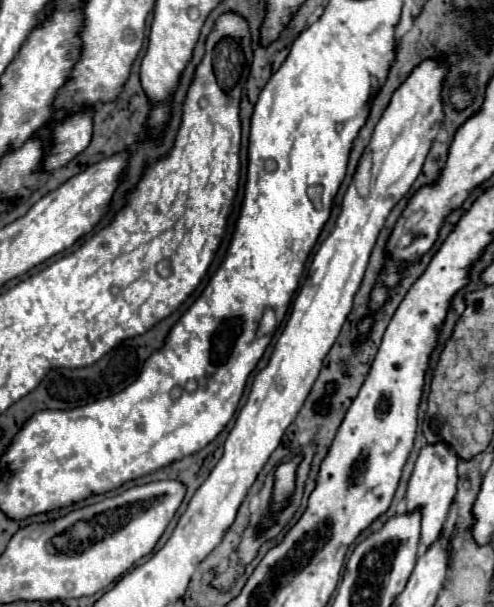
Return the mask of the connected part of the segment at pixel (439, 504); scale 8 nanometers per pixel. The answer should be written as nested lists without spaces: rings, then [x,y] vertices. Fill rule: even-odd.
[[[445,441],[435,443],[435,445],[425,445],[419,453],[419,459],[415,463],[415,469],[407,487],[407,511],[421,507],[421,515],[423,515],[421,543],[423,545],[431,545],[441,535],[443,523],[449,513],[449,505],[457,493],[457,481],[459,481],[457,461],[459,461],[457,453]]]

